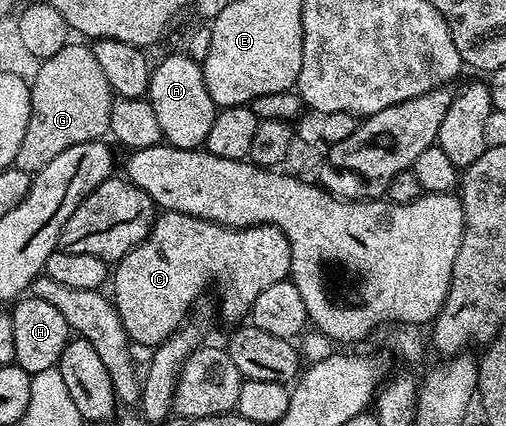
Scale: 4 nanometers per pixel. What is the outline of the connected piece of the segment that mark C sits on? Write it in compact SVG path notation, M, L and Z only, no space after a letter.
M163 211L156 218L146 239L135 246L123 259L113 267L113 283L115 279L115 295L113 302L121 317L121 325L125 329L132 344L139 343L146 349L154 349L164 343L178 327L192 314L191 306L199 299L199 294L210 283L219 282L219 295L223 300L219 303L219 311L223 319L230 325L239 325L250 316L253 301L269 285L277 285L277 281L288 278L291 273L291 250L289 241L281 229L269 225L256 227L226 227L213 221L205 221L201 217L193 217L189 213Z

